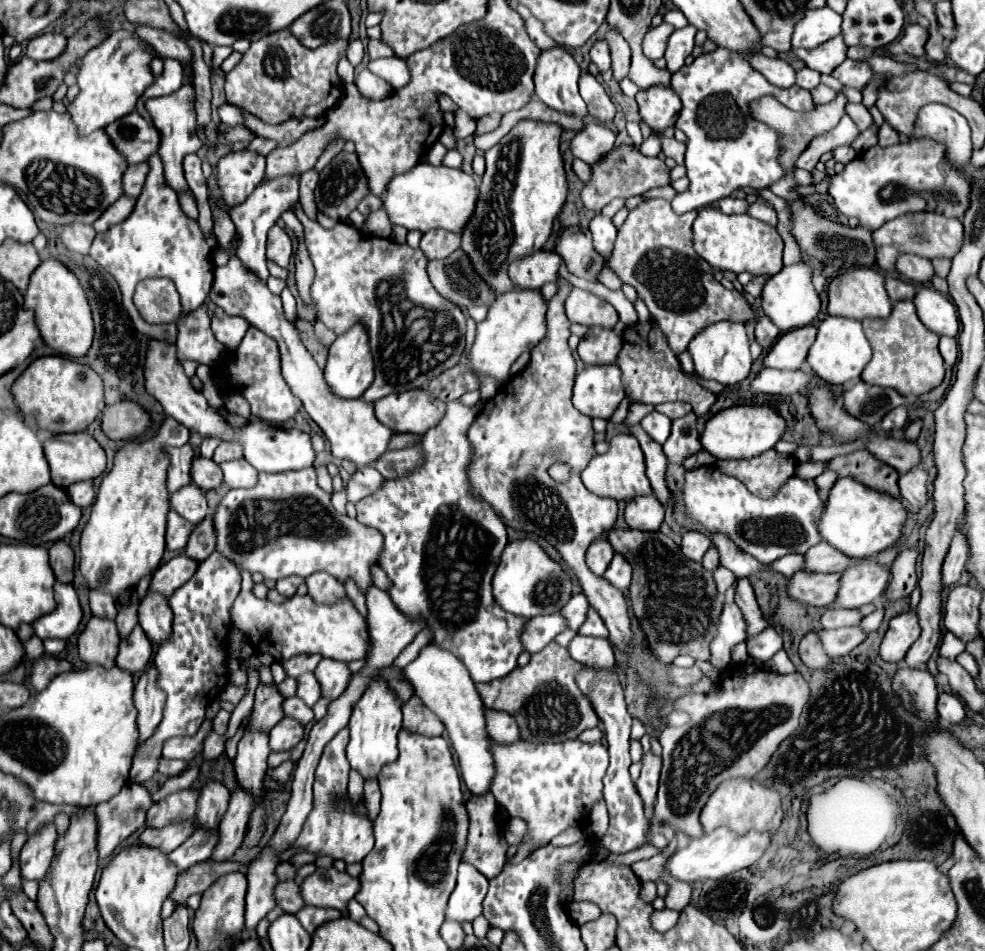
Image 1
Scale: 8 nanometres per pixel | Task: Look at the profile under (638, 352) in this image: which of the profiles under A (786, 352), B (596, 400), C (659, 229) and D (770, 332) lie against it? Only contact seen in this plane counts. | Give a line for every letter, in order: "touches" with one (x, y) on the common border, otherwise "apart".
A: apart
B: touches (620, 378)
C: touches (665, 336)
D: apart

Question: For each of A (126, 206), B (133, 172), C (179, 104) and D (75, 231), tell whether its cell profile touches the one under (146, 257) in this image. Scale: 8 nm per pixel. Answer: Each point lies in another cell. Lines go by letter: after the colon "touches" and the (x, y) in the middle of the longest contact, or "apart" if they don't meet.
A: touches (119, 222)
B: touches (145, 180)
C: touches (164, 172)
D: touches (91, 244)

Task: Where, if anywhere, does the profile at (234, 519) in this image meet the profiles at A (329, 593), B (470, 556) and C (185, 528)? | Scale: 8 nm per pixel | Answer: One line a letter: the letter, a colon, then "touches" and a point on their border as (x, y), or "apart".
A: touches (328, 573)
B: touches (377, 530)
C: apart

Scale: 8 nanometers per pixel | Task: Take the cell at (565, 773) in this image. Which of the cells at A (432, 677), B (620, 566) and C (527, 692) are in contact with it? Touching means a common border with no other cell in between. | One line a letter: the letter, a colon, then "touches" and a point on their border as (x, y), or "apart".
A: touches (494, 765)
B: apart
C: touches (548, 742)

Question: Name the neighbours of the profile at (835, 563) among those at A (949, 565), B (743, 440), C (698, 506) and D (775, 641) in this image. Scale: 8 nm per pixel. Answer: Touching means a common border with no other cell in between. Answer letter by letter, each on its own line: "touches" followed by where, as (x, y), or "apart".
A: apart
B: apart
C: touches (812, 546)
D: apart

